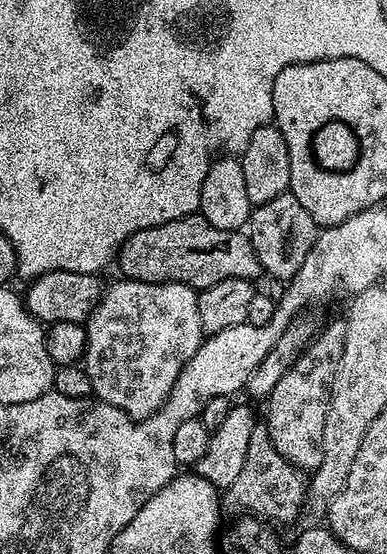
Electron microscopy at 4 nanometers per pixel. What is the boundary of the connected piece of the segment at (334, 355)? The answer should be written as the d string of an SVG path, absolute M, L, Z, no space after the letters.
M338 317L327 322L304 353L280 377L276 389L265 400L267 407L264 426L272 437L272 445L282 456L303 473L312 473L324 461L324 417L328 417L330 389L334 386L334 374L338 371L340 357L344 353L346 320Z

